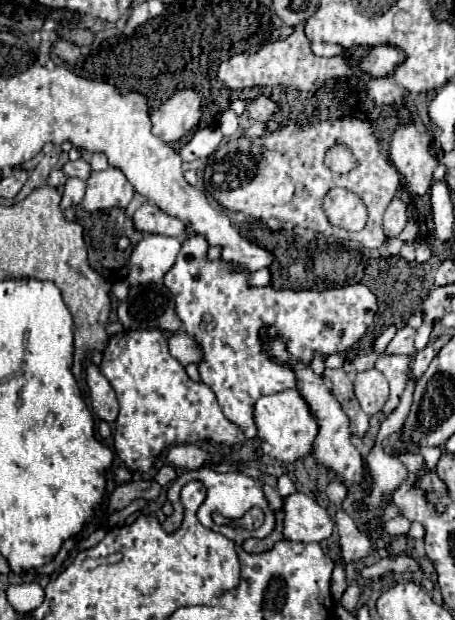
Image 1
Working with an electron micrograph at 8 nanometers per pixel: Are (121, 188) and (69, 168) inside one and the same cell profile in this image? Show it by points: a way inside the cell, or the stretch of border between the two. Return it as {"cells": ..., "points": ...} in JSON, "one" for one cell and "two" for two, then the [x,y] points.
{"cells":"two","points":[[86,180],[91,178],[91,173],[93,173],[94,170]]}

